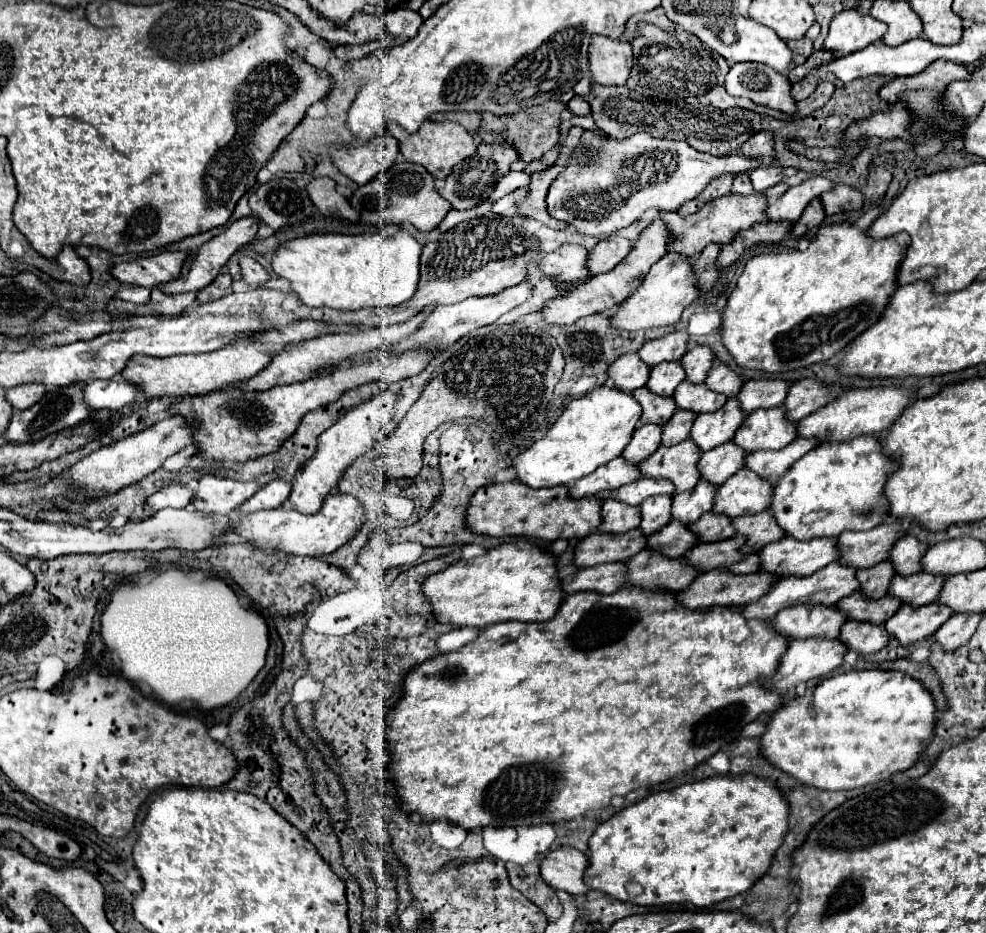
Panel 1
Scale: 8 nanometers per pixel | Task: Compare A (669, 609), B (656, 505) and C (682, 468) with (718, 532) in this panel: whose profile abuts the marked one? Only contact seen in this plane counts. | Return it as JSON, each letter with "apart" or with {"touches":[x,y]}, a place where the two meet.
{"A":"apart","B":"apart","C":"apart"}

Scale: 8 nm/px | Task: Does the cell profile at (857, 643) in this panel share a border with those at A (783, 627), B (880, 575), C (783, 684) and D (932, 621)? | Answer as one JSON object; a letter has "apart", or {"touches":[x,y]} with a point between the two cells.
{"A":{"touches":[840,627]},"B":"apart","C":{"touches":[843,643]},"D":{"touches":[887,632]}}

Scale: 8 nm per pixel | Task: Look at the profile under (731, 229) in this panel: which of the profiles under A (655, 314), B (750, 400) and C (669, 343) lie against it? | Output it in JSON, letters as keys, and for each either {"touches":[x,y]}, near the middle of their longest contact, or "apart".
{"A":{"touches":[680,254]},"B":"apart","C":"apart"}

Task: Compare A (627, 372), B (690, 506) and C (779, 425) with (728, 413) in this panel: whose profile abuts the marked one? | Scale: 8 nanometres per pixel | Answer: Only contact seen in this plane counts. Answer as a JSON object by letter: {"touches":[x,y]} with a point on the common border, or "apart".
{"A":"apart","B":"apart","C":{"touches":[740,426]}}

